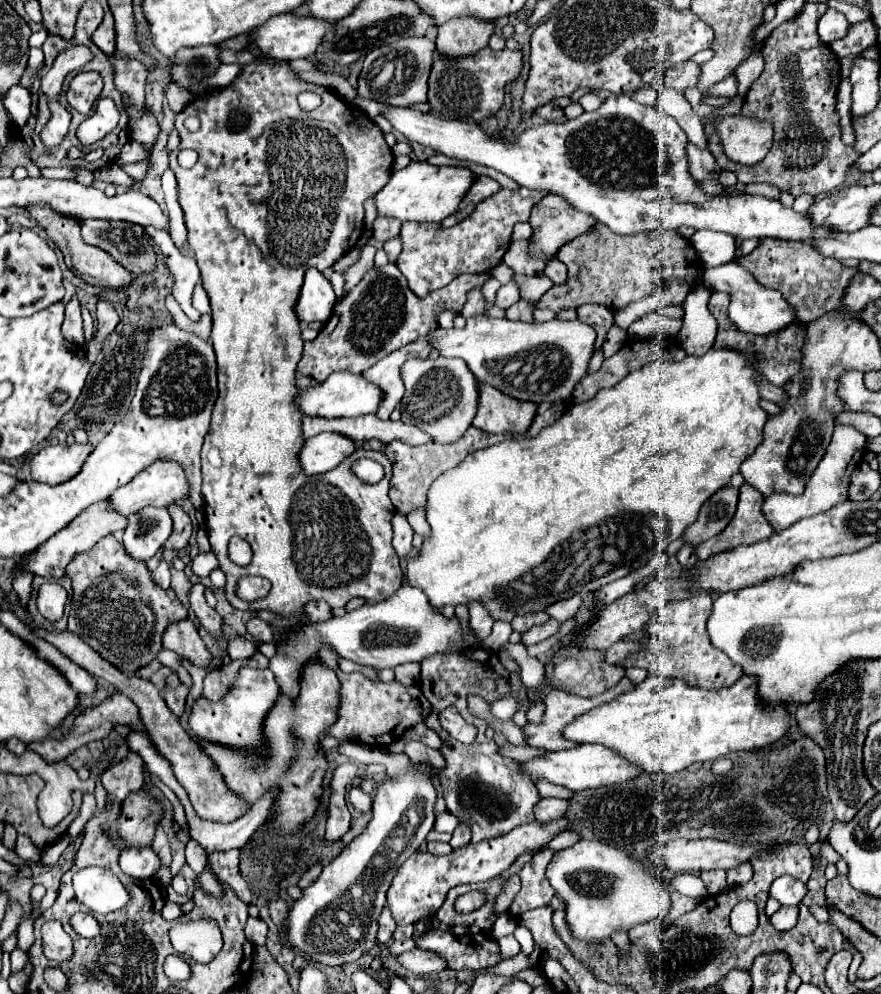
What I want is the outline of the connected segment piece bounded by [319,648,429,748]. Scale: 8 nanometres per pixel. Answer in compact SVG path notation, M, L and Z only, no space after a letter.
M321 648L319 652L319 662L327 668L331 668L339 682L339 710L337 710L337 722L325 732L327 736L335 736L339 740L359 740L367 746L383 748L399 740L403 732L411 726L415 726L421 716L429 714L427 708L421 708L419 700L411 692L411 688L399 684L399 682L381 682L381 680L371 680L361 672L351 672L345 674L337 668L337 654L331 648Z

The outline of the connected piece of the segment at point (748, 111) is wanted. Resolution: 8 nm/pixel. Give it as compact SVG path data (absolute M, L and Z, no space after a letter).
M807 2L803 12L781 24L777 30L773 30L773 34L763 42L761 52L765 58L765 70L763 74L751 84L747 96L745 96L745 106L743 106L743 114L749 118L761 118L761 120L769 120L773 122L775 128L775 140L773 140L773 148L767 154L765 160L761 160L761 164L755 166L741 166L735 164L731 160L727 160L723 156L723 152L719 150L721 146L717 144L719 140L715 138L713 130L705 132L707 140L709 140L709 150L715 156L717 164L721 170L729 170L737 174L737 180L743 184L757 184L757 182L767 182L777 186L781 192L789 192L795 198L801 194L811 194L811 196L823 196L835 188L839 188L845 180L845 174L851 170L851 164L861 156L855 148L849 148L843 144L841 140L841 128L839 128L839 114L837 114L837 88L841 82L841 62L839 58L831 52L831 48L819 40L817 34L817 26L815 26L815 12L817 12L817 20L823 16L823 12L827 10L827 6L823 2L819 4L811 4Z

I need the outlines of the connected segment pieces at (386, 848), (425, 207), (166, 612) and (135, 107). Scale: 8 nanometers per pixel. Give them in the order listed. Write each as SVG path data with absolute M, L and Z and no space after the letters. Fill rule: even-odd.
M407 768L397 778L387 778L383 784L379 784L375 798L373 798L373 818L371 818L371 822L367 824L367 828L357 838L353 838L343 848L343 852L337 858L333 858L329 864L323 866L321 876L309 888L303 890L299 900L295 900L293 908L287 912L285 928L279 936L279 942L285 948L301 950L313 962L327 964L327 966L343 966L343 964L357 962L369 950L377 948L377 930L379 930L377 918L379 918L379 914L385 906L385 894L391 886L391 880L393 880L397 868L413 852L417 852L417 848L425 842L427 834L433 830L435 800L431 800L431 798L437 798L437 790L433 786L433 774L431 772ZM409 806L411 806L411 812L423 814L423 820L419 822L419 826L409 824L409 818L407 818Z
M411 162L407 168L393 172L389 184L375 194L377 216L397 218L401 222L441 222L453 214L463 200L465 192L471 188L475 174L461 166L441 166L433 168L427 162Z
M111 534L99 540L87 554L79 554L71 560L73 564L67 566L67 576L73 582L73 596L71 596L71 612L69 612L69 632L79 636L85 644L89 644L103 660L117 666L123 674L135 674L139 668L149 666L159 650L161 650L161 636L169 622L179 622L189 618L189 610L183 606L179 598L171 600L167 590L163 590L153 578L145 562L133 560Z
M113 58L111 66L115 70L115 88L121 94L129 96L129 108L127 114L131 120L137 120L145 112L145 78L147 68L139 60L125 60L125 58Z

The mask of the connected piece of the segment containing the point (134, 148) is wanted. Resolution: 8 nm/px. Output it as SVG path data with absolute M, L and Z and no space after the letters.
M131 140L131 142L127 142L127 144L123 146L123 150L121 150L121 154L117 156L115 164L123 166L123 164L133 164L133 162L143 162L143 158L149 158L149 156L147 156L147 150L145 150L141 144L137 144L135 140Z

